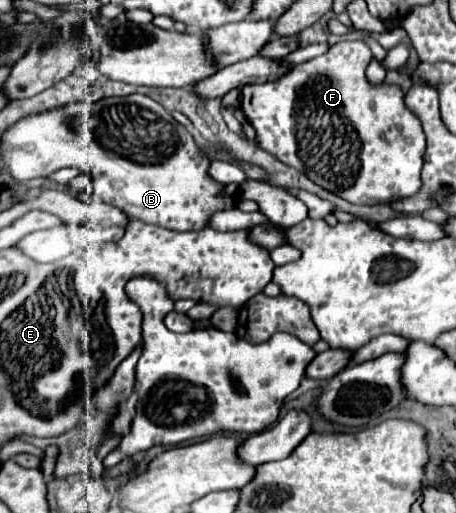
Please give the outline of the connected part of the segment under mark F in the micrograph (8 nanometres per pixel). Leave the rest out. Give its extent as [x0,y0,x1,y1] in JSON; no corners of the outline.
[241,41,425,205]

